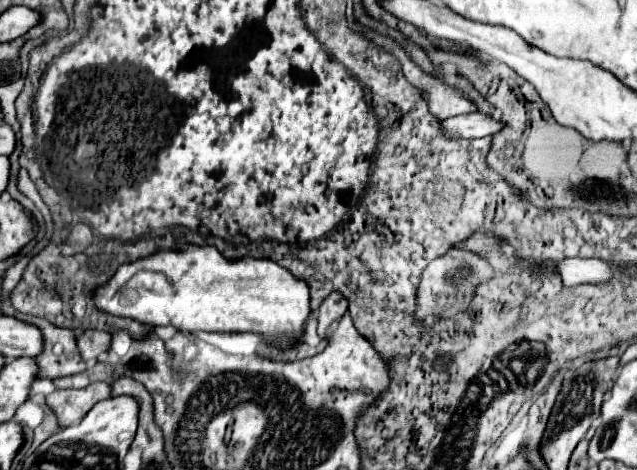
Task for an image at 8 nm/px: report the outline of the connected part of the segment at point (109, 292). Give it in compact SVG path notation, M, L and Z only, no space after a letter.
M189 243L185 249L161 247L153 255L123 263L115 275L105 283L95 287L93 305L97 311L111 313L117 317L129 317L145 325L173 325L177 331L195 333L257 333L263 337L265 345L279 351L295 349L301 343L305 325L311 319L311 293L307 283L293 277L291 271L281 267L271 259L239 257L227 259L217 251L217 247L199 247Z

